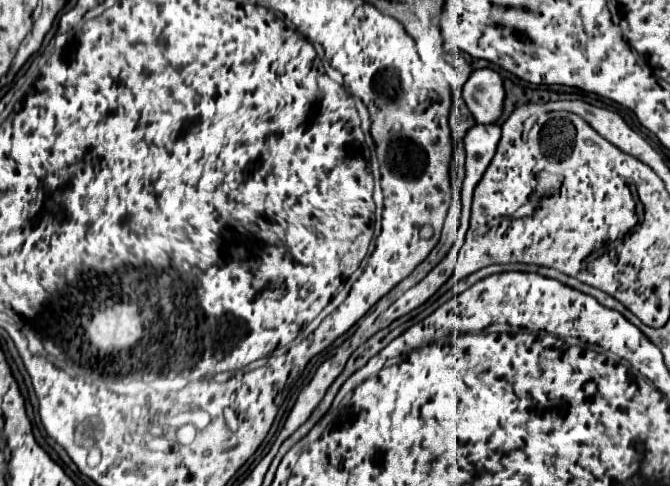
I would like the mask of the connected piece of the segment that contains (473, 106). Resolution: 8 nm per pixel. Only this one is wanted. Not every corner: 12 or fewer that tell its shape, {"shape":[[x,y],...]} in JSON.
{"shape":[[474,70],[464,102],[476,124],[496,124],[504,108],[502,78]]}

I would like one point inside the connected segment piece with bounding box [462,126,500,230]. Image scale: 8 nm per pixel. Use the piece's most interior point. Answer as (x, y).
(481, 141)

